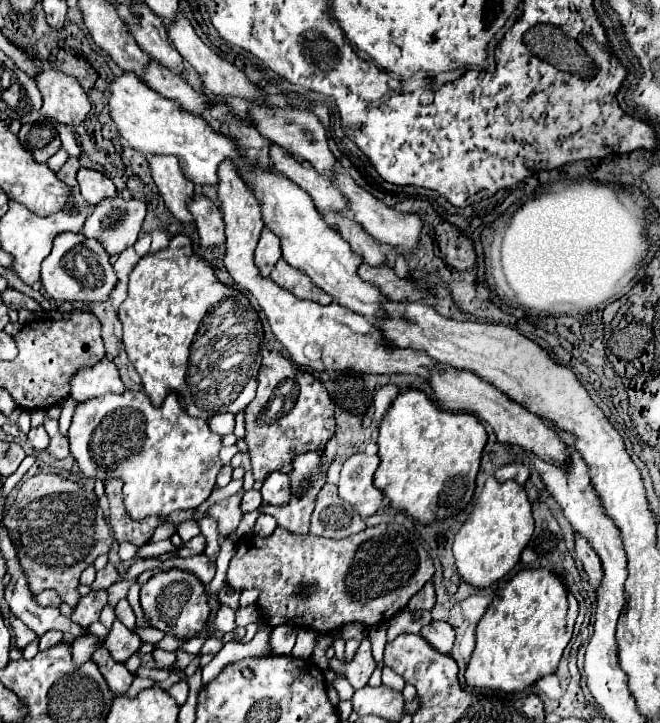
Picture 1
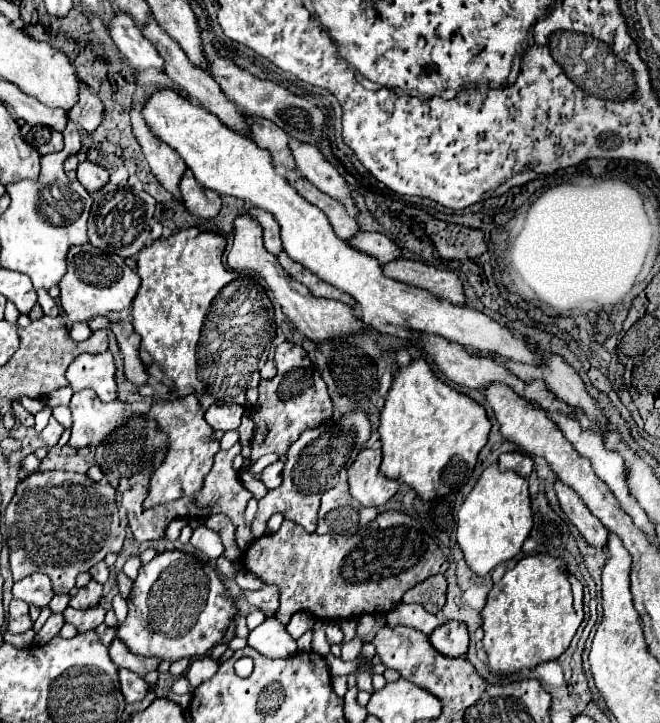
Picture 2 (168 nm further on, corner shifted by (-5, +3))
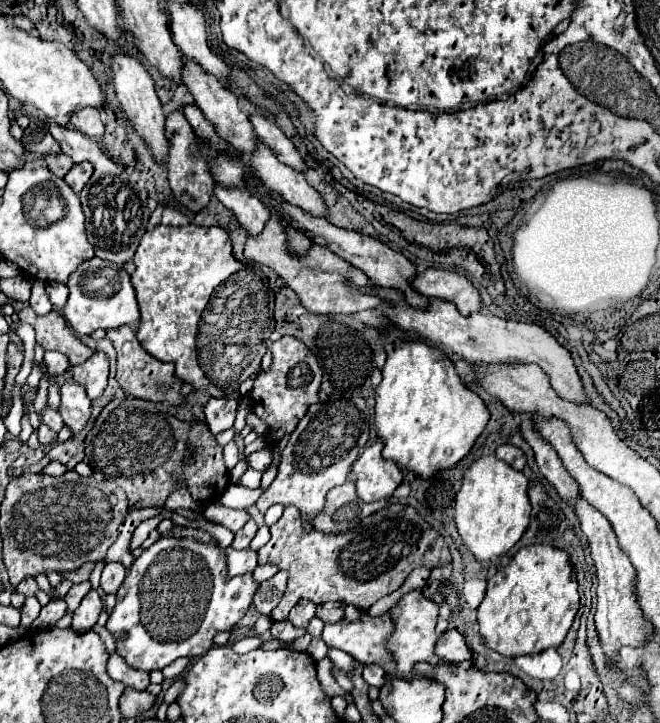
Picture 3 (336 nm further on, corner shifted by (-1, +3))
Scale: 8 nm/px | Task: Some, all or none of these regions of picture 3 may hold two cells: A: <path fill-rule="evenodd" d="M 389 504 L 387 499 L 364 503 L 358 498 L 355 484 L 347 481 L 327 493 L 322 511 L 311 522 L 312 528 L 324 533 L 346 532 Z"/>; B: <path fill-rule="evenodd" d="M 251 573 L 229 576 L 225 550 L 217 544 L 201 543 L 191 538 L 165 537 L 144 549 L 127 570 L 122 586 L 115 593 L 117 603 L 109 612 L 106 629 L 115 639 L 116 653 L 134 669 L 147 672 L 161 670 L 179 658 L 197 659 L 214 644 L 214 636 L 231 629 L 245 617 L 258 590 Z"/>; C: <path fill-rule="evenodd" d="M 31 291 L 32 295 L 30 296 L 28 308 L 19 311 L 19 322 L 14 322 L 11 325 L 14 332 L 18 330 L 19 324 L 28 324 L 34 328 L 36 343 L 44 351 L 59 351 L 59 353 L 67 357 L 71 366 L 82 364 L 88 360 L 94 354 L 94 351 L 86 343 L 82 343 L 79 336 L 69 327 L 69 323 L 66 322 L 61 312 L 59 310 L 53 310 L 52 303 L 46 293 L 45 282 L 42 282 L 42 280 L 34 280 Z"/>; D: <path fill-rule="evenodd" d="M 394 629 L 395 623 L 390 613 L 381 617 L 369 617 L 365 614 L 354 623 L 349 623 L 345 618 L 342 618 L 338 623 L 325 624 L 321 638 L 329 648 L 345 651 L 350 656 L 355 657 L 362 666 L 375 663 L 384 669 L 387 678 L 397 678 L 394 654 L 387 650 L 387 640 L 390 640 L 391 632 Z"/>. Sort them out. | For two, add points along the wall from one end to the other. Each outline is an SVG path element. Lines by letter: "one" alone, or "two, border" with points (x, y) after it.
A: one
B: one
C: two, border (28, 306), (40, 315), (53, 310)
D: one

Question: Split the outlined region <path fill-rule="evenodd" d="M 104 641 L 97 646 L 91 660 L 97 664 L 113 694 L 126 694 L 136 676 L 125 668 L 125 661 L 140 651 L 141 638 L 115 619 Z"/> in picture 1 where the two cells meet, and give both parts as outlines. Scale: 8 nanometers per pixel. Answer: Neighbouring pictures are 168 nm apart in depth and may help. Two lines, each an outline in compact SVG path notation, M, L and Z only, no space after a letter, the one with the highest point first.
M115 619L104 640L113 660L125 663L127 659L140 651L141 638L125 627L121 620Z
M104 643L97 646L91 656L91 660L97 664L101 675L105 678L113 694L126 694L136 676L125 668L125 663L113 660L109 650L105 649Z

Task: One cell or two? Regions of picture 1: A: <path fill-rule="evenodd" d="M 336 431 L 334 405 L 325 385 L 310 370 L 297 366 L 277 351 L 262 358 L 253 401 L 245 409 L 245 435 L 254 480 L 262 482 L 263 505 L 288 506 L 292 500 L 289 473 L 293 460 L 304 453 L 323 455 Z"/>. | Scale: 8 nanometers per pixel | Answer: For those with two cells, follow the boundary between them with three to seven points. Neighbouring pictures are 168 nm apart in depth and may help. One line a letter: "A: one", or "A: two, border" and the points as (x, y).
A: two, border (287, 474), (281, 471), (272, 472), (263, 482)

